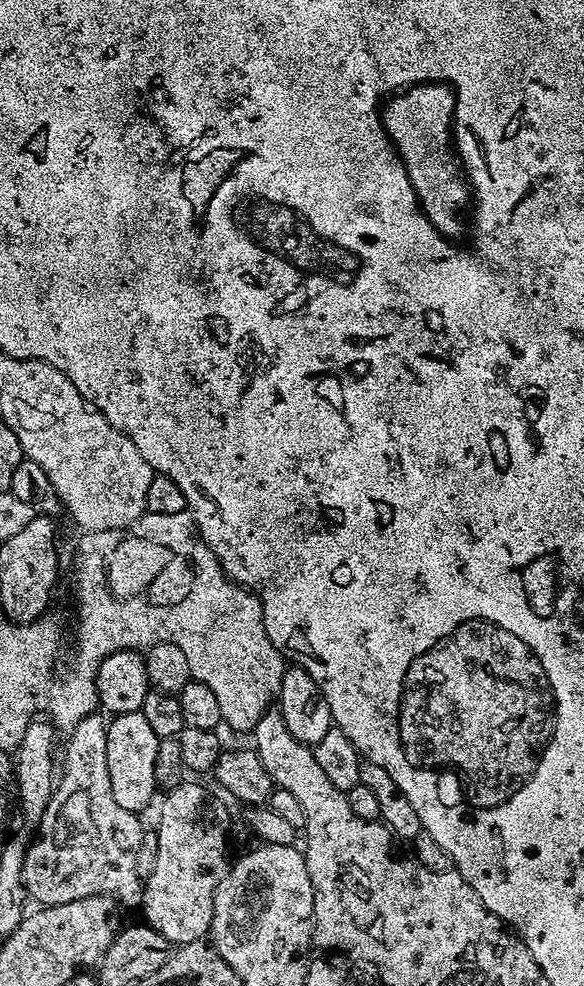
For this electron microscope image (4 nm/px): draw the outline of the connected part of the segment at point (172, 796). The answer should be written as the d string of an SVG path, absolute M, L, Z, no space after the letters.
M183 782L163 793L164 801L160 804L160 825L154 828L158 838L158 858L154 865L154 874L143 881L144 902L143 919L149 928L158 930L169 945L179 946L195 940L205 939L212 930L214 914L214 894L228 873L230 859L230 819L228 808L212 792L207 792L200 784Z

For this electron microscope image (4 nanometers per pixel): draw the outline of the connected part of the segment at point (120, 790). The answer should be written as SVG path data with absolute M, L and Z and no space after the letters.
M131 712L121 716L112 716L108 720L106 730L106 770L110 770L110 790L114 790L114 799L118 806L137 814L143 813L143 808L152 800L152 795L158 792L155 780L154 760L157 757L160 739L154 734L154 729L146 723L141 712Z

